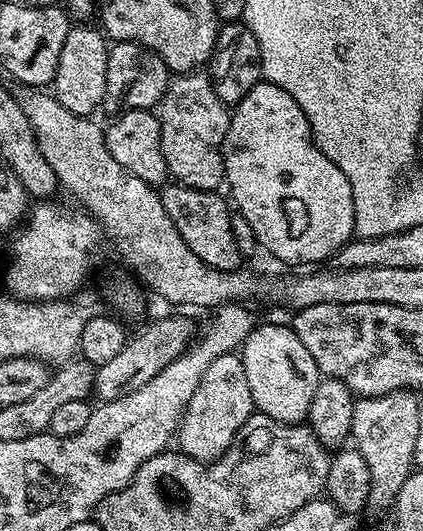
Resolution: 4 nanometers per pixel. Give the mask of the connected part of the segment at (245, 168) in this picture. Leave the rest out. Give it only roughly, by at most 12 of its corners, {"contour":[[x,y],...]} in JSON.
{"contour":[[261,82],[223,136],[230,199],[287,264],[355,230],[349,178]]}

